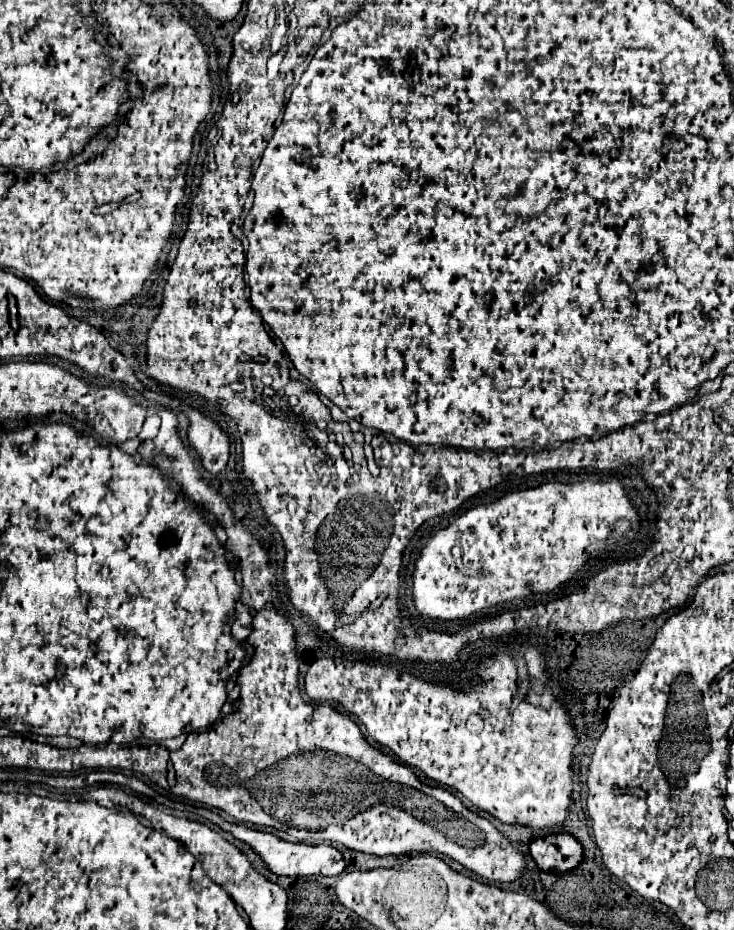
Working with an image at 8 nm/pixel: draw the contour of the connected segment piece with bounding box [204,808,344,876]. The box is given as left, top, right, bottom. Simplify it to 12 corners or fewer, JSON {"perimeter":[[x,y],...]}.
{"perimeter":[[204,808],[204,818],[252,846],[278,876],[338,876],[334,846],[292,844]]}

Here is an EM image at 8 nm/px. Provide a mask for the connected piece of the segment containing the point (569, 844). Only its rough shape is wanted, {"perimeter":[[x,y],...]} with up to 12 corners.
{"perimeter":[[570,834],[530,844],[544,872],[562,874],[580,866],[582,844]]}

